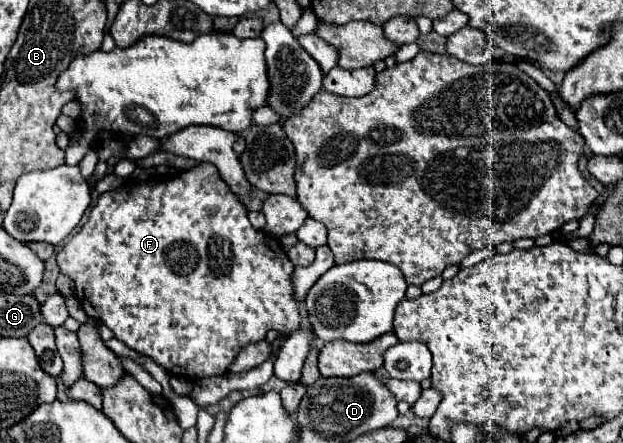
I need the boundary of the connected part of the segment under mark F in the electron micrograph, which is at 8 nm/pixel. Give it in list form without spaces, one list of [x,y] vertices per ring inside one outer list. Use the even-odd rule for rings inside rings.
[[[199,163],[201,167],[183,171],[169,179],[155,179],[149,183],[131,183],[127,181],[123,187],[107,191],[99,197],[99,203],[93,207],[89,221],[79,229],[77,235],[71,237],[71,241],[57,253],[57,265],[61,273],[71,277],[75,281],[75,295],[81,301],[85,313],[101,323],[105,323],[115,337],[125,343],[127,347],[139,351],[141,355],[147,355],[155,359],[161,367],[165,367],[171,375],[181,375],[189,379],[203,379],[213,375],[223,375],[235,355],[241,347],[249,343],[257,343],[265,339],[265,333],[269,329],[275,329],[279,333],[289,335],[299,327],[299,305],[293,299],[291,291],[291,273],[293,265],[289,257],[279,249],[279,241],[265,235],[263,231],[253,229],[253,225],[247,219],[247,209],[237,201],[237,197],[229,191],[225,181],[219,177],[213,163]]]

